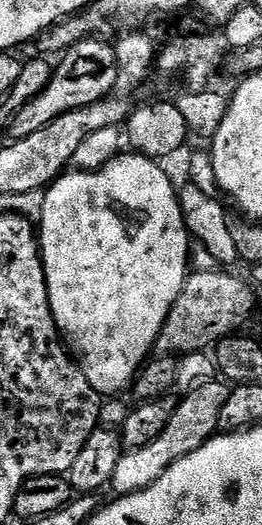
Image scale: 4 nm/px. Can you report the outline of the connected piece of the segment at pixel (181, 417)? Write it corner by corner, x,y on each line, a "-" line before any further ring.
218,379
203,381
202,384
195,385
179,400
172,419
168,419
168,427
164,427
164,432
157,439
152,439
152,443
148,443
146,447
126,449
123,452
120,463
116,463
116,469
112,471
109,488
115,489
113,492
118,495
146,489
160,475
164,475
164,471
172,467
172,463
176,463
184,455
199,449
204,442
215,436
220,429
220,411
226,402
227,392
227,386

